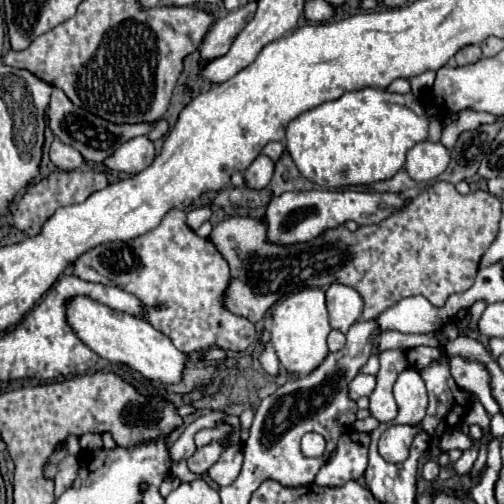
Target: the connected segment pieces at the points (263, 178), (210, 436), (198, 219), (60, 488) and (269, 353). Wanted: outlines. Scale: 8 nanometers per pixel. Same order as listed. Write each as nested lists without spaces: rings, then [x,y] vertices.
[[[260,154],[260,156],[250,164],[250,168],[246,170],[244,180],[246,180],[246,186],[248,186],[250,190],[262,190],[262,188],[266,188],[266,186],[270,184],[272,174],[274,174],[274,162],[272,162],[268,156]]]
[[[226,424],[220,426],[220,428],[204,428],[204,430],[196,432],[196,436],[194,436],[196,446],[202,448],[204,444],[210,444],[214,440],[220,440],[224,434],[228,434],[228,430],[230,430],[230,426],[226,426]]]
[[[194,208],[188,212],[188,220],[186,224],[192,228],[192,230],[198,230],[206,220],[210,220],[212,216],[212,210],[210,208]]]
[[[66,456],[60,464],[58,464],[58,472],[56,472],[56,496],[60,496],[62,492],[66,492],[74,480],[76,480],[76,474],[78,474],[78,468],[80,468],[80,460],[78,456]]]
[[[266,344],[266,348],[262,350],[262,354],[260,354],[260,364],[262,364],[262,368],[264,368],[270,376],[278,376],[278,372],[280,372],[280,362],[278,362],[278,356],[276,356],[276,352],[274,352],[274,348],[272,348],[270,344]]]

